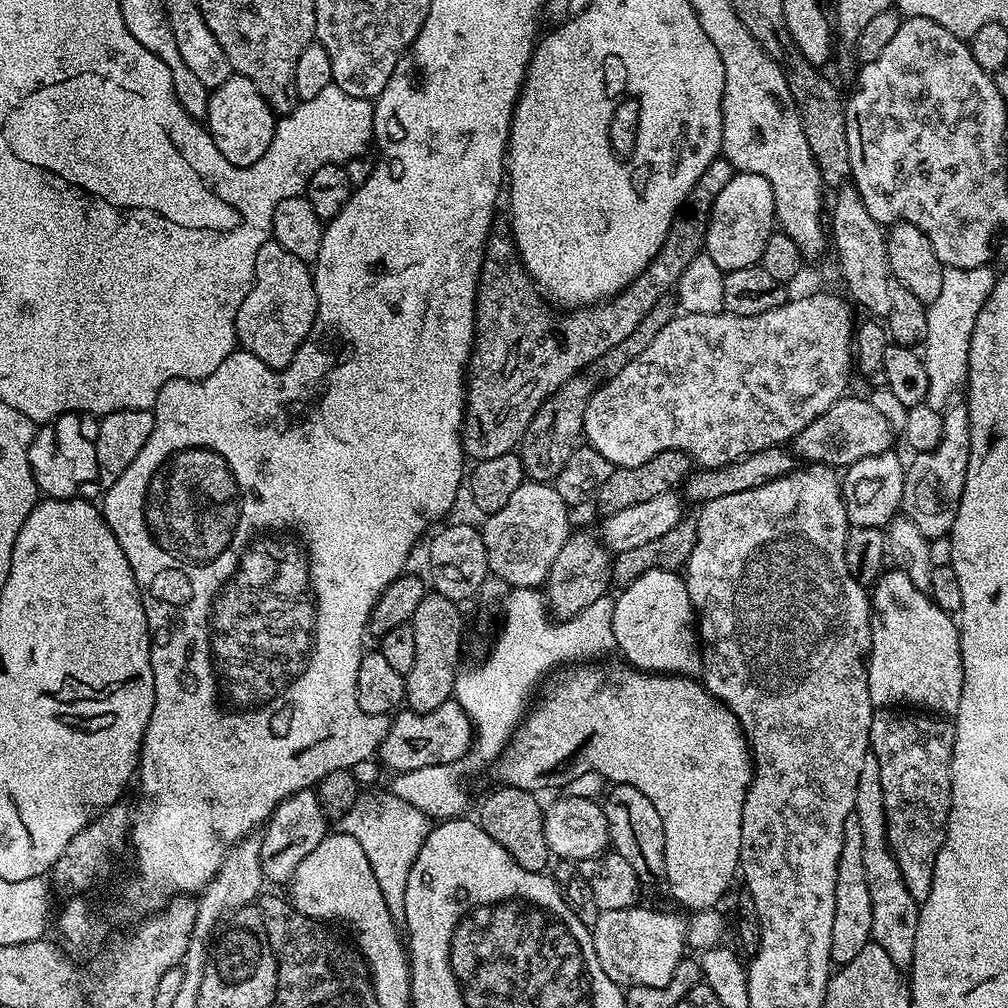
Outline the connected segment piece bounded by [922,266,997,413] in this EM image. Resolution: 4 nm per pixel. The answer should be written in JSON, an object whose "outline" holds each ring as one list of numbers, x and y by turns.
{"outline":[[945,267,942,274,942,290,938,293,938,298,927,305,926,314,926,334,922,345,922,359,926,368,926,394,924,403,929,408,943,413,949,404,957,399,956,391,965,387,968,379,968,355,970,354,970,338,974,334,974,322,978,322,978,314,990,294,990,290,996,284,997,273,991,272,991,267,983,268,949,268]]}

